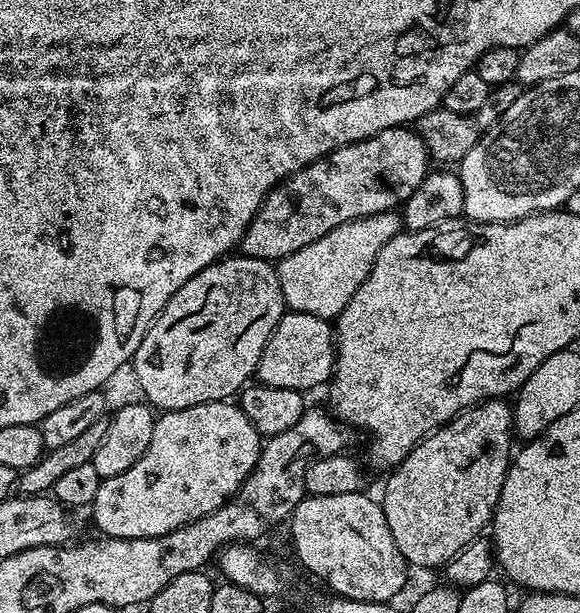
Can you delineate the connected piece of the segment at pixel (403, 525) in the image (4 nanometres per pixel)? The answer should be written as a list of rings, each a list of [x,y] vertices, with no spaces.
[[[505,399],[484,400],[472,408],[465,408],[459,416],[453,416],[443,428],[426,436],[389,473],[382,488],[380,503],[382,513],[392,530],[392,542],[405,558],[407,565],[418,568],[441,569],[464,546],[479,539],[494,519],[494,507],[498,505],[500,490],[504,486],[506,472],[510,468],[512,447],[510,436],[514,432],[514,413]]]

